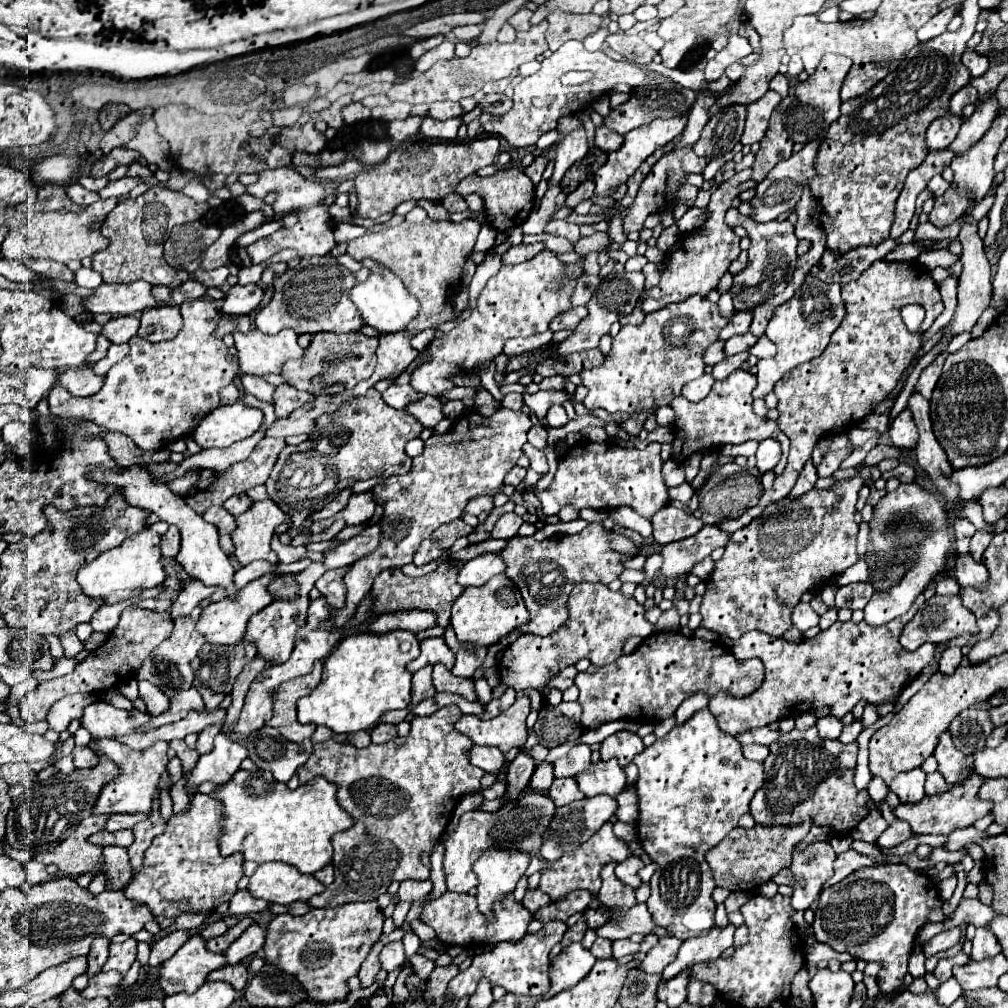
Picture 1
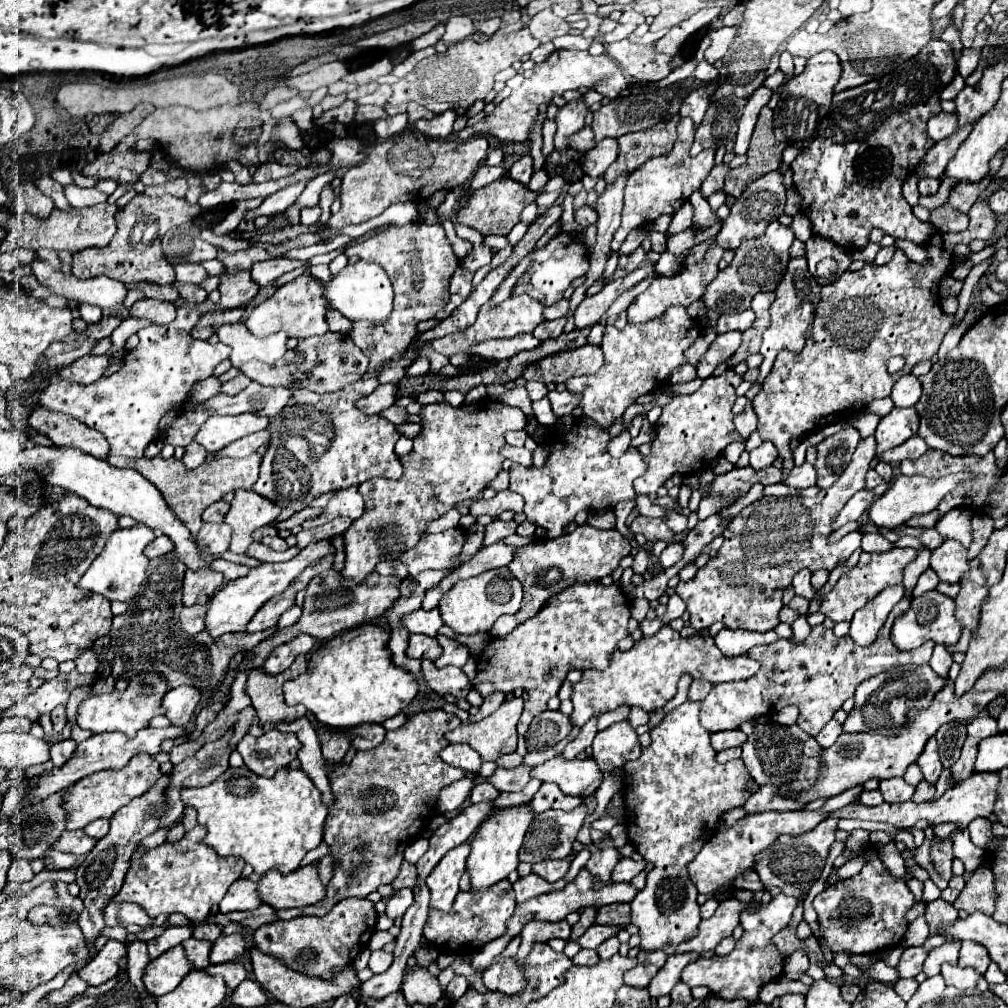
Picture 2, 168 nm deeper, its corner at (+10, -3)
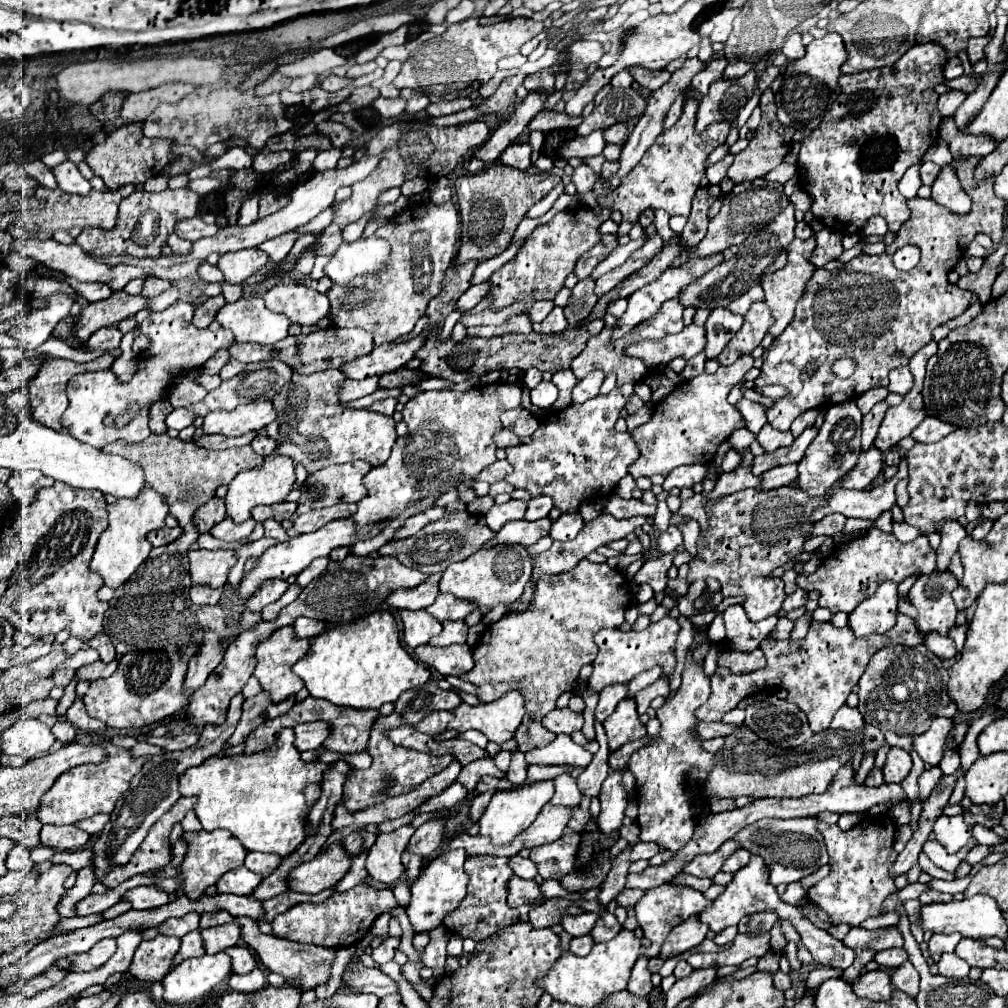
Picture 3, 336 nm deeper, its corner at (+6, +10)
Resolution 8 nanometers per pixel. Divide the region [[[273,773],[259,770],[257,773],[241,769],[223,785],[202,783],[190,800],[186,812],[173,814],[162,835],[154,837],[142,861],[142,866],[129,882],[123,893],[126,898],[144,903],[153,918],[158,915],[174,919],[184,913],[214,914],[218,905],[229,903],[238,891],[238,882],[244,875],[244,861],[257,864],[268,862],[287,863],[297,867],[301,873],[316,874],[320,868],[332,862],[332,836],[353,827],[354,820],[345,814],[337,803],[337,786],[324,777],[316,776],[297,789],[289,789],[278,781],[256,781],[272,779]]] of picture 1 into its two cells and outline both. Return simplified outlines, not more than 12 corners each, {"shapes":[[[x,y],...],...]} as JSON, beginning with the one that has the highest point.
{"shapes":[[[240,768],[223,806],[220,853],[316,874],[353,827],[336,784],[294,790]],[[194,791],[123,893],[153,918],[214,914],[244,875],[223,806]]]}

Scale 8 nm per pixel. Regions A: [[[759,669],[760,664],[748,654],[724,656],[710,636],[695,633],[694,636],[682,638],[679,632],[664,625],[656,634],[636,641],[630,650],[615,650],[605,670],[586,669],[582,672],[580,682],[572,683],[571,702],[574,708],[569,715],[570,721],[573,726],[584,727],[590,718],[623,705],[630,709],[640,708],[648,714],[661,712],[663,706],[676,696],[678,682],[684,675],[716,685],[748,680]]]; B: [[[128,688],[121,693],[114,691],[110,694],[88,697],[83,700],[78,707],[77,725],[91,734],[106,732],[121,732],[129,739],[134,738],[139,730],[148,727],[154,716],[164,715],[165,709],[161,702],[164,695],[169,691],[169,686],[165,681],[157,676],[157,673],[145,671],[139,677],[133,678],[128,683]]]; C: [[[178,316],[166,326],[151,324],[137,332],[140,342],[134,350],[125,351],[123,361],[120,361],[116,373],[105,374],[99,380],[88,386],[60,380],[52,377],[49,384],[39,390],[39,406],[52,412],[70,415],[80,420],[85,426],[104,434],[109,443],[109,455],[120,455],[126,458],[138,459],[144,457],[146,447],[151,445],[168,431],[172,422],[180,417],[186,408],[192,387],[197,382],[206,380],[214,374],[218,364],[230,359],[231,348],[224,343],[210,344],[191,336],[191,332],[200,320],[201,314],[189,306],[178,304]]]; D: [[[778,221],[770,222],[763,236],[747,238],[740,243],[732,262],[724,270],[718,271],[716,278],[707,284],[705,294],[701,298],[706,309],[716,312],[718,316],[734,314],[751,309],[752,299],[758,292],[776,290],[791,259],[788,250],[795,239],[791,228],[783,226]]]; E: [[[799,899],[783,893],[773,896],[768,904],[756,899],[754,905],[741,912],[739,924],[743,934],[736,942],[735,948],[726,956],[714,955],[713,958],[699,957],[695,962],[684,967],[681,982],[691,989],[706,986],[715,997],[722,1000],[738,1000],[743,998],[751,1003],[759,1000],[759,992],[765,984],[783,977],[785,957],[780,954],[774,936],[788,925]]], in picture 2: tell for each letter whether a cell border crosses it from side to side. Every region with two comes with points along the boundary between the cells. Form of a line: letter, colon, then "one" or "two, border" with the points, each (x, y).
A: one
B: one
C: one
D: one
E: one

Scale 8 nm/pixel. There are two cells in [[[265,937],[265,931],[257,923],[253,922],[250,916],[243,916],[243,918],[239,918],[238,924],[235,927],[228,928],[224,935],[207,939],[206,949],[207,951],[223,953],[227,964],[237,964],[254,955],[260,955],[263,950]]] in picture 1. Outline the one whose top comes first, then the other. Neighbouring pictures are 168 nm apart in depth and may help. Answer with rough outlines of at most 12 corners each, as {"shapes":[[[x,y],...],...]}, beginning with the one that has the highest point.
{"shapes":[[[250,916],[239,918],[224,935],[206,940],[207,951],[224,953],[252,925]],[[255,922],[223,953],[227,964],[260,955],[265,931]]]}

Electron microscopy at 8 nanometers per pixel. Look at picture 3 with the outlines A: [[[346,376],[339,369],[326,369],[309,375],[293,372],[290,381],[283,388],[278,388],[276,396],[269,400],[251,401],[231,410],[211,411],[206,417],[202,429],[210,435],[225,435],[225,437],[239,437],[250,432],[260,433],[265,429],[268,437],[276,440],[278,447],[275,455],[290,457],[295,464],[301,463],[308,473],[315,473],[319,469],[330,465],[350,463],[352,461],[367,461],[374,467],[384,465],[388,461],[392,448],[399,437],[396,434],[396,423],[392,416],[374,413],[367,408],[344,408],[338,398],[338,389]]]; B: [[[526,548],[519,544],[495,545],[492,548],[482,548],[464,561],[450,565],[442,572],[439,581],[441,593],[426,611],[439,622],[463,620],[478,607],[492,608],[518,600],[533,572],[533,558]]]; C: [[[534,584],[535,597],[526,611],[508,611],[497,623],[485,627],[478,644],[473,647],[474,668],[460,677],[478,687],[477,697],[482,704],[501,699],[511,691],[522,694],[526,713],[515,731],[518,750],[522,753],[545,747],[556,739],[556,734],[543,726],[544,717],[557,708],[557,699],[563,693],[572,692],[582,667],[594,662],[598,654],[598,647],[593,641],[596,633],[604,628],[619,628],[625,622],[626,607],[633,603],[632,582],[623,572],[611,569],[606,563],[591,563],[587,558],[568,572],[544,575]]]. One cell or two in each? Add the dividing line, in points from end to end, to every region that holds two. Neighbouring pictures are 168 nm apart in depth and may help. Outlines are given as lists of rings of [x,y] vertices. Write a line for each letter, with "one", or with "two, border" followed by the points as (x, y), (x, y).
A: two, border (271, 399), (277, 414), (264, 428)
B: two, border (441, 593), (450, 592), (478, 606)
C: one

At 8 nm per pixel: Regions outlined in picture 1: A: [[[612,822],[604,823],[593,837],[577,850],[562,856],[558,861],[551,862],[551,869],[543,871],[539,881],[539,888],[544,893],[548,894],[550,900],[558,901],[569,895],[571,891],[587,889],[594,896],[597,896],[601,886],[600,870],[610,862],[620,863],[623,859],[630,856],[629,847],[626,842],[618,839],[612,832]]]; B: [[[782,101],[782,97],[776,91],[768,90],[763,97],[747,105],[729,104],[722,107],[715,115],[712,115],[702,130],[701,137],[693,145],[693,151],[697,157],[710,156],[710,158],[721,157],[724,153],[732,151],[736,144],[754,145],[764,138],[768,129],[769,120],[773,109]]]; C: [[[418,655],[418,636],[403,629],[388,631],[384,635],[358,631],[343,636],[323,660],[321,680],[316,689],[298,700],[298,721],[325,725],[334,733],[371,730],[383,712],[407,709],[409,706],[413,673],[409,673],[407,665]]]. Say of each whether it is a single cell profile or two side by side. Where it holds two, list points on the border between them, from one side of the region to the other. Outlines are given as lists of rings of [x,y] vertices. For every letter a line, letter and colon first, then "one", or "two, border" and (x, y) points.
A: one
B: two, border (747, 106), (744, 128), (740, 137), (741, 141)
C: one

